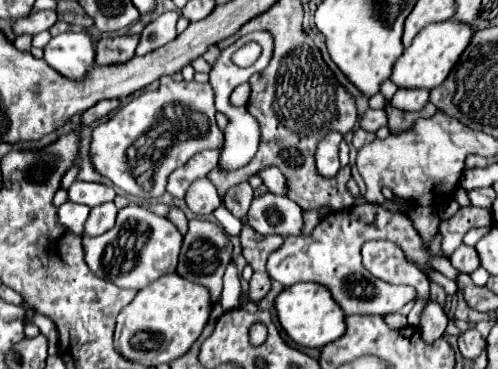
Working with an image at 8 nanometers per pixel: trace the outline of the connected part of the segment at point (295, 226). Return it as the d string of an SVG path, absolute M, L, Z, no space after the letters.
M256 196L248 210L248 224L264 236L292 236L302 230L302 208L286 196Z

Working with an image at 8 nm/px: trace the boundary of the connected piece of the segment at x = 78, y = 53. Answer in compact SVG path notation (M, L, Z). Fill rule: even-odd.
M64 32L44 48L44 60L62 76L80 80L94 66L96 46L86 32Z

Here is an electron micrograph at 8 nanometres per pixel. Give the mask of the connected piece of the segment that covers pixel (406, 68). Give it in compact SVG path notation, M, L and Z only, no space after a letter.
M456 20L428 24L416 36L412 46L406 48L404 54L396 60L390 80L400 88L428 88L428 90L436 88L446 80L456 60L464 54L464 48L468 48L468 44L472 42L472 36L474 36L474 28L468 24L460 24Z

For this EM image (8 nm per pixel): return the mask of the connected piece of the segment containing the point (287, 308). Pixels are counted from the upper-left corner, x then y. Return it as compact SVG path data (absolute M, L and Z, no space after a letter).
M300 282L296 286L284 288L276 298L276 310L278 310L280 326L300 346L324 348L326 344L334 342L346 332L346 322L344 322L346 316L342 308L336 304L336 300L332 300L332 294L328 292L328 288L324 288L322 284Z

